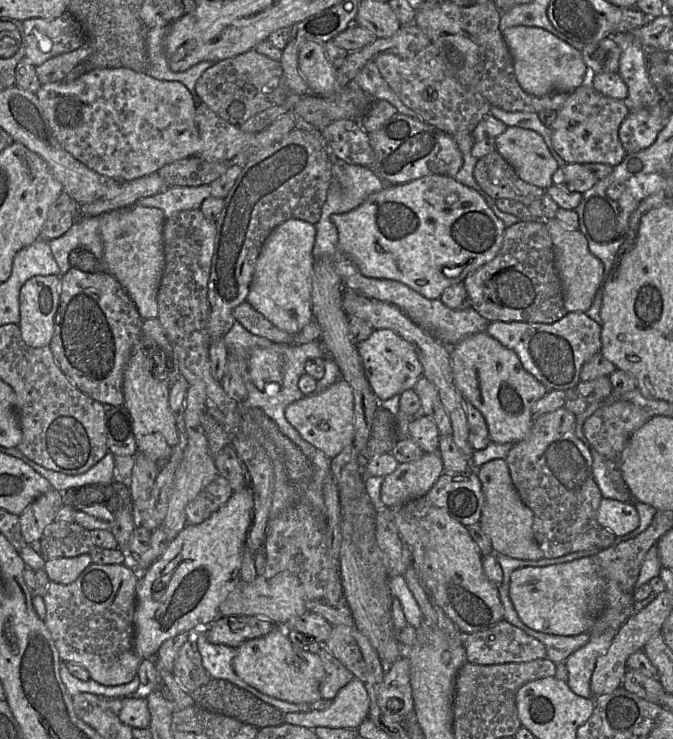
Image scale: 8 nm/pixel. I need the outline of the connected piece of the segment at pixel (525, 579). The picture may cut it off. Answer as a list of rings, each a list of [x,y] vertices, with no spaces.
[[[591,557],[548,565],[523,567],[512,572],[509,596],[522,622],[538,632],[573,636],[589,633],[607,607],[608,581],[600,574]]]

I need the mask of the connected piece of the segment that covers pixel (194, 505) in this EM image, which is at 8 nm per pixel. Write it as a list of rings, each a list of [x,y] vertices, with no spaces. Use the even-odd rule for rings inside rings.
[[[218,474],[193,500],[185,507],[186,523],[196,525],[221,508],[234,491],[228,480]]]

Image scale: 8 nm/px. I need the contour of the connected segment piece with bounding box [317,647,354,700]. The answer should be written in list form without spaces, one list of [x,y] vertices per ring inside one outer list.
[[[322,647],[317,654],[325,671],[320,684],[321,699],[333,700],[354,676],[326,647]]]

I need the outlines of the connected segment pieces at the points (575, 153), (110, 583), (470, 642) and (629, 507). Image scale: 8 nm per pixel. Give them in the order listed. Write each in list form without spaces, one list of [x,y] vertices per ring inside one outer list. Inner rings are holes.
[[[587,67],[582,85],[569,93],[563,106],[557,111],[557,116],[550,126],[551,142],[556,153],[566,163],[602,163],[612,167],[622,162],[626,156],[618,132],[629,109],[624,100],[604,96],[591,85],[594,76]]]
[[[90,564],[78,578],[64,585],[50,581],[42,597],[46,606],[44,624],[49,630],[61,661],[80,664],[90,674],[90,679],[105,686],[118,686],[135,678],[142,660],[135,652],[134,617],[136,611],[136,585],[139,572],[131,565]]]
[[[501,620],[489,629],[463,634],[466,661],[478,665],[522,663],[546,658],[542,642]]]
[[[602,498],[597,509],[597,522],[616,537],[625,536],[639,526],[639,514],[632,502]]]

